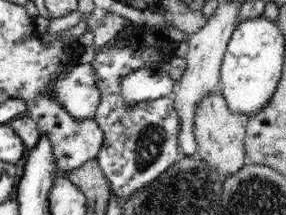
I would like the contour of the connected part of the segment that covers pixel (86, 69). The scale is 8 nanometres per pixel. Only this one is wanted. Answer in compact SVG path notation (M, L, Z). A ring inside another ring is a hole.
M78 64L67 71L67 75L51 83L51 95L76 121L95 117L101 100L101 93L97 88L96 74L92 64Z

